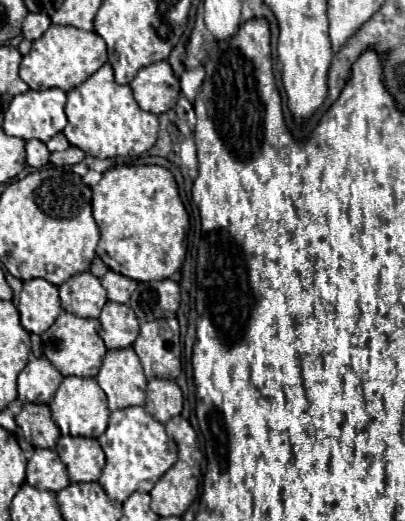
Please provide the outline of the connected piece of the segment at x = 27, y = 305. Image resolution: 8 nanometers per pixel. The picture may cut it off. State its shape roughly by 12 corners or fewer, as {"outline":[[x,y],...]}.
{"outline":[[24,283],[18,301],[28,333],[50,329],[62,307],[56,285]]}

